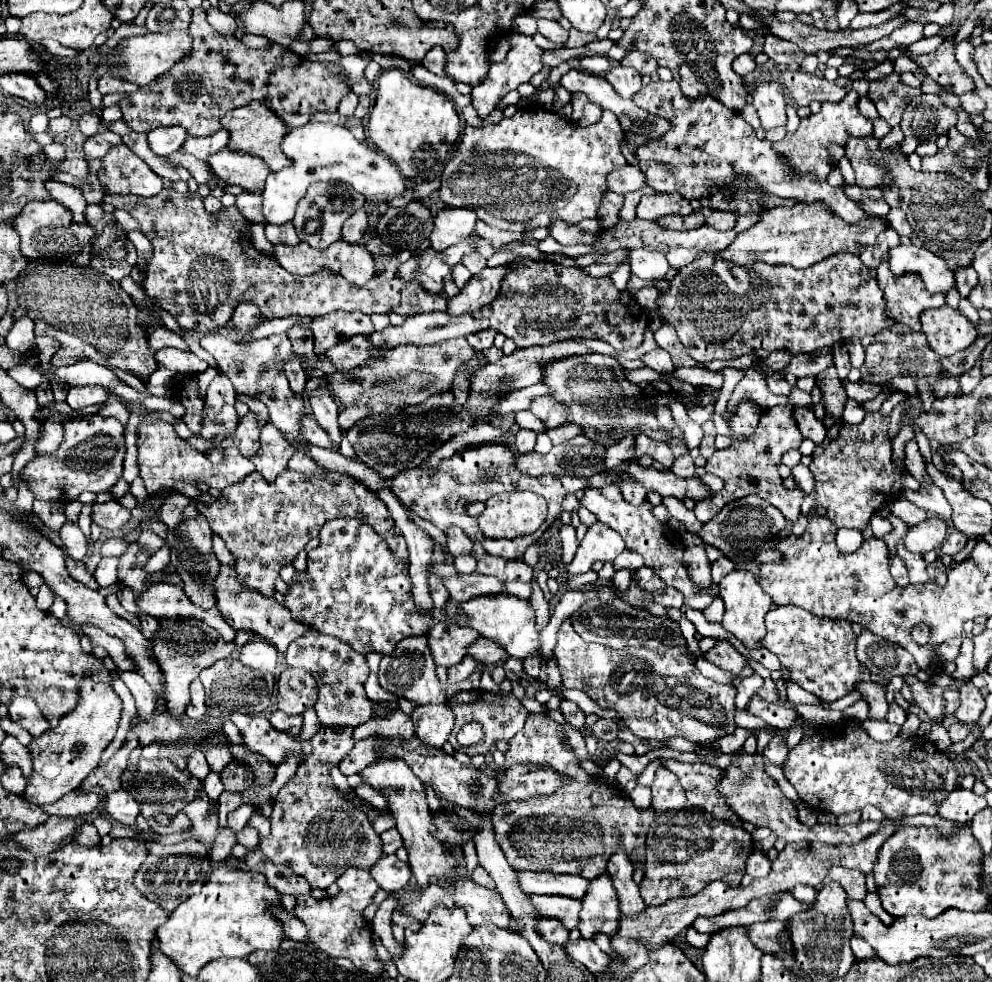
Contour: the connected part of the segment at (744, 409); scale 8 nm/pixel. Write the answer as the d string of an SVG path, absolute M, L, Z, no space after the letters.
M741 403L737 413L729 419L729 429L731 433L751 437L759 425L759 417L761 417L761 409L757 405Z

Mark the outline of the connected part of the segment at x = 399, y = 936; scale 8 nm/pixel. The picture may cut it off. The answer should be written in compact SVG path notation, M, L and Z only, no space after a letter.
M393 913L393 921L391 921L391 929L393 929L393 937L397 943L403 943L403 931L411 929L417 931L421 927L421 923L417 923L413 917L401 915L401 913Z

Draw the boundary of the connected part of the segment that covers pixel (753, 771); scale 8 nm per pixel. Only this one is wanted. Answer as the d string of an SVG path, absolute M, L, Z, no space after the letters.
M739 751L737 755L733 755L731 763L727 769L723 769L723 779L717 785L717 791L721 793L721 797L727 801L729 809L733 813L737 813L743 821L749 821L757 827L769 827L773 829L773 833L781 839L785 839L788 843L799 841L821 841L828 844L839 845L842 843L859 843L865 837L871 835L871 831L875 829L875 823L871 821L859 821L859 823L849 823L849 825L830 825L816 824L813 827L807 827L799 821L797 815L797 807L793 805L793 801L789 801L775 779L771 779L765 771L765 763L763 763L763 755L747 755L745 751Z

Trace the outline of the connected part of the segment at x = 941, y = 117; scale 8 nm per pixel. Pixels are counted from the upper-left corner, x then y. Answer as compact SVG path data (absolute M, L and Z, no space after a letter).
M917 95L911 99L901 117L901 131L905 133L905 141L901 151L911 155L917 145L937 141L941 135L957 123L957 113L943 105L935 95Z

